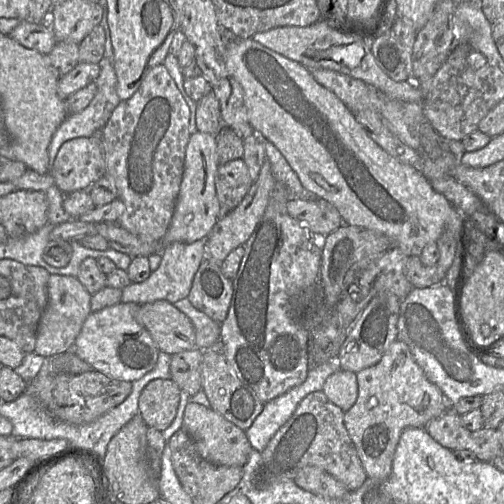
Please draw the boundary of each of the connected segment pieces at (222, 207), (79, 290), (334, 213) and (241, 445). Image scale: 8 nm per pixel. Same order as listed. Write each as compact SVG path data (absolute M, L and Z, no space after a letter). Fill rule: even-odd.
M242 158L220 165L215 176L219 202L218 219L226 216L245 197L253 181Z
M51 274L48 280L48 302L38 323L34 351L49 357L73 347L85 319L91 313L90 301L91 294L77 277Z
M294 198L287 203L289 215L307 226L314 235L328 235L344 225L337 208L327 200Z
M189 401L183 415L181 427L192 438L198 454L206 461L222 466L243 467L252 452L245 431L226 420L212 408Z

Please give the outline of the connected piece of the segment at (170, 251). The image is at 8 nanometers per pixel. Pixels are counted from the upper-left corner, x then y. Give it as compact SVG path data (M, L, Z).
M202 238L193 243L173 242L163 246L160 252L161 262L159 267L152 271L143 282L130 283L123 288L121 302L141 305L157 300L166 300L174 304L181 299L187 298L194 275L202 260L206 257L206 243L207 238Z

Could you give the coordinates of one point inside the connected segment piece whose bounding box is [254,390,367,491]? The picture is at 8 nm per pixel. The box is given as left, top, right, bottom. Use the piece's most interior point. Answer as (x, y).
(315, 435)

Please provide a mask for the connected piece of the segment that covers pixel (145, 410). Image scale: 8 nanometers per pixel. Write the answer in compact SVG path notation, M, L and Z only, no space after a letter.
M154 379L142 390L138 413L148 427L159 431L173 422L180 401L180 389L172 379Z

